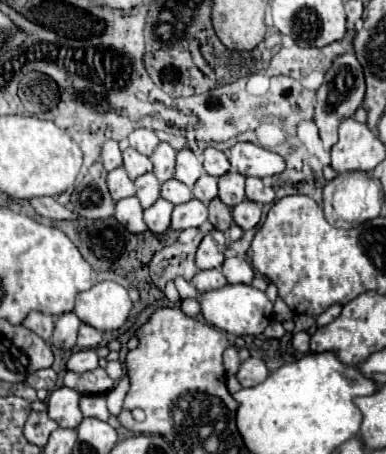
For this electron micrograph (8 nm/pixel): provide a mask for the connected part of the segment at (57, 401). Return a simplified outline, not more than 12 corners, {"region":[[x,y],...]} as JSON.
{"region":[[57,388],[49,396],[49,418],[63,428],[83,420],[79,392]]}

